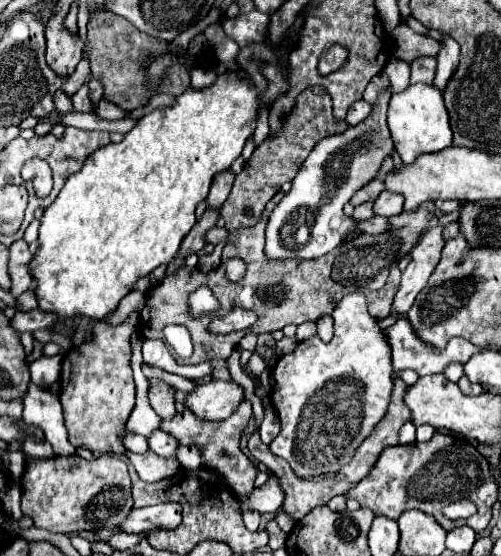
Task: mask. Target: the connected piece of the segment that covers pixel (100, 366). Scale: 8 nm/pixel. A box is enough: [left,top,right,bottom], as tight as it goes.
[59,314,139,454]

